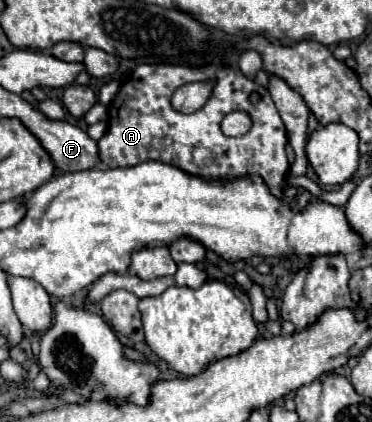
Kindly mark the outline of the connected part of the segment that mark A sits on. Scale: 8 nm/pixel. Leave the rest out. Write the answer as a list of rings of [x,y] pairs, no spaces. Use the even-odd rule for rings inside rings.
[[[139,65],[131,79],[117,93],[117,101],[113,99],[107,107],[107,131],[103,141],[99,139],[99,161],[107,167],[131,167],[141,161],[157,159],[169,165],[175,165],[191,175],[201,175],[205,179],[217,177],[241,177],[245,173],[257,173],[263,177],[273,195],[281,197],[281,185],[289,175],[289,161],[285,155],[287,131],[275,109],[269,91],[255,81],[247,79],[239,69],[231,67],[181,67],[181,65]],[[191,81],[213,81],[213,91],[207,103],[195,113],[183,115],[171,107],[171,95],[177,87],[187,85]],[[259,93],[259,101],[251,103],[249,97]],[[243,109],[251,115],[253,127],[243,137],[227,137],[221,131],[221,119],[231,113]],[[205,147],[213,153],[213,159],[207,161],[205,167],[197,167],[193,163],[193,149]]]

